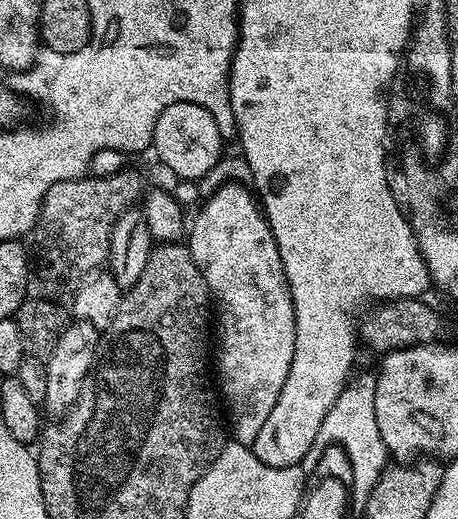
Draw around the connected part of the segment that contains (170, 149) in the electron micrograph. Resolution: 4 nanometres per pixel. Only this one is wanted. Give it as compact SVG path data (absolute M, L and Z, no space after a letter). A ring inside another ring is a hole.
M176 103L167 105L163 113L159 113L159 121L155 121L152 150L157 150L161 163L169 171L174 171L181 179L198 181L212 170L223 156L223 140L219 133L219 125L203 105L194 103Z

